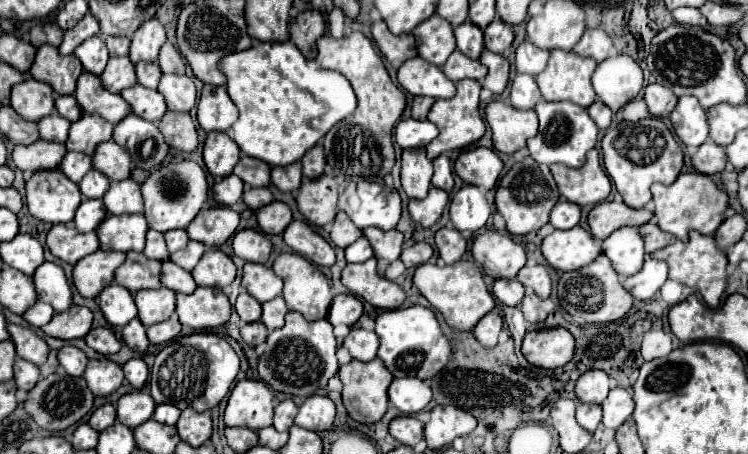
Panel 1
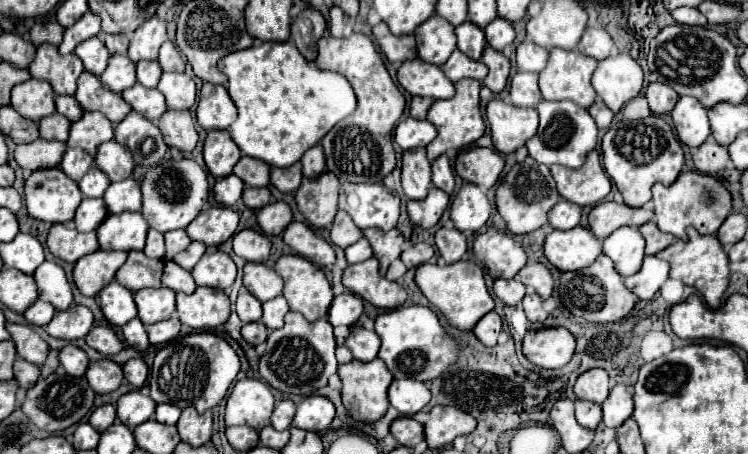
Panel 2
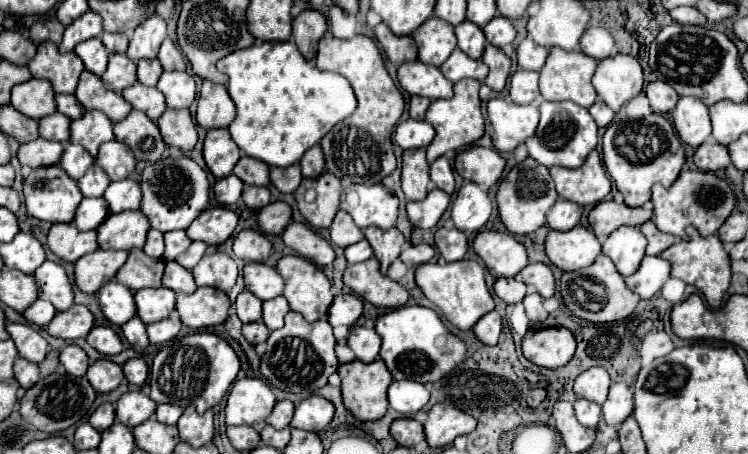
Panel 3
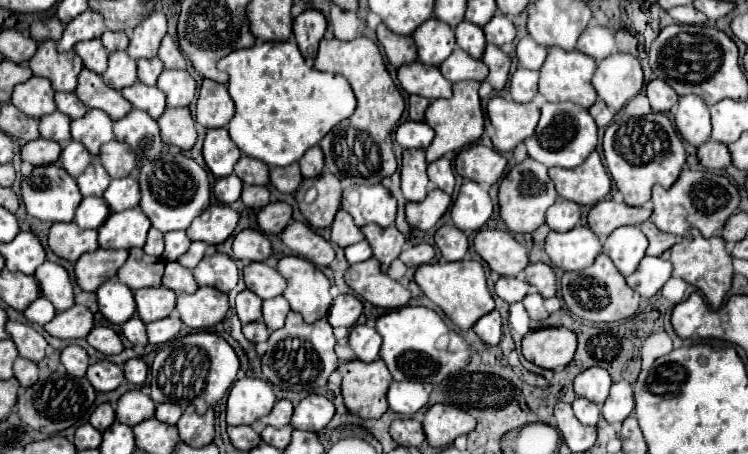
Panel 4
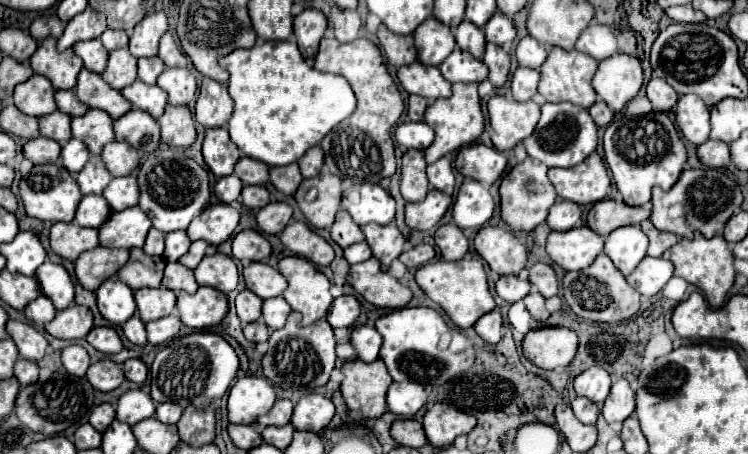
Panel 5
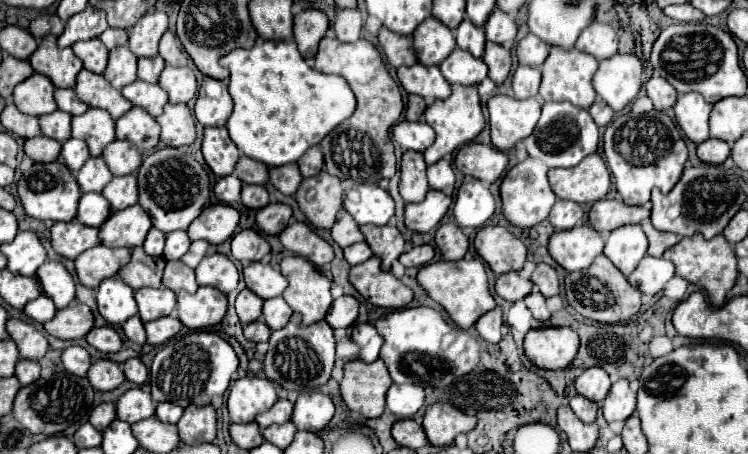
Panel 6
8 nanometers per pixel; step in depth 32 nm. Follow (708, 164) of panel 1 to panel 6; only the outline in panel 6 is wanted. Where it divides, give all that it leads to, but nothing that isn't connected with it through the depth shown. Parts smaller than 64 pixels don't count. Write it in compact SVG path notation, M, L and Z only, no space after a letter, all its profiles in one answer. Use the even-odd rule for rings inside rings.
M708 138L698 144L698 158L706 164L722 164L730 156L730 146L724 140Z

